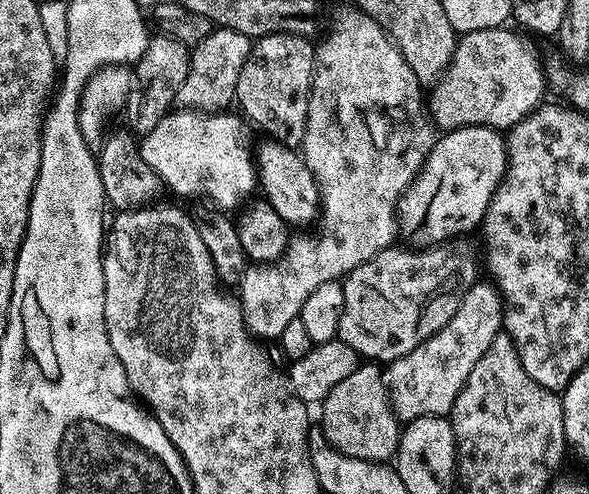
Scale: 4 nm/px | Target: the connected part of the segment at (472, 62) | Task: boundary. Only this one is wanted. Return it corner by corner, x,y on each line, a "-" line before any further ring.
495,28
492,30
477,30
471,34
461,35
457,39
454,55
450,57
450,63
446,65
446,70
443,71
441,77
433,83
432,89
428,94
428,114
432,119
435,127
439,131
445,132
447,130
455,130
456,128
464,128
465,126
492,126
499,132
509,131
510,127
514,126
519,120
524,119
537,107
542,101
542,89
547,89
548,83
542,72
542,65
539,59
534,59
533,54
529,48
524,46
520,39
513,34
512,31
506,30
507,28

